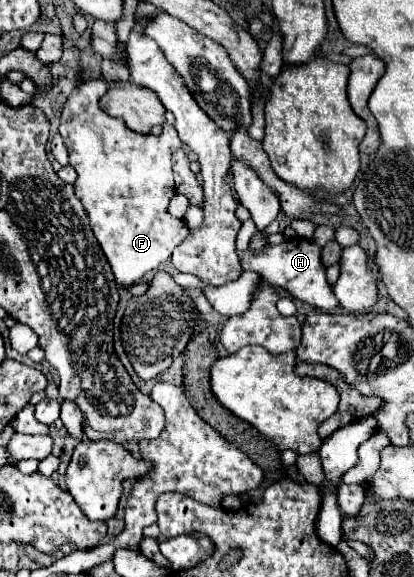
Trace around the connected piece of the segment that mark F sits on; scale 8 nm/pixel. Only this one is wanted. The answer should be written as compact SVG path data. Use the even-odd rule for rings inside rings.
M102 78L76 86L74 94L80 94L82 100L74 106L64 104L60 134L70 154L70 166L78 172L74 192L90 218L92 232L112 266L116 282L128 286L166 262L190 232L184 220L168 212L168 202L176 194L172 152L184 144L168 130L158 136L142 136L132 132L124 120L108 116L100 108L100 98L106 92L108 84Z

